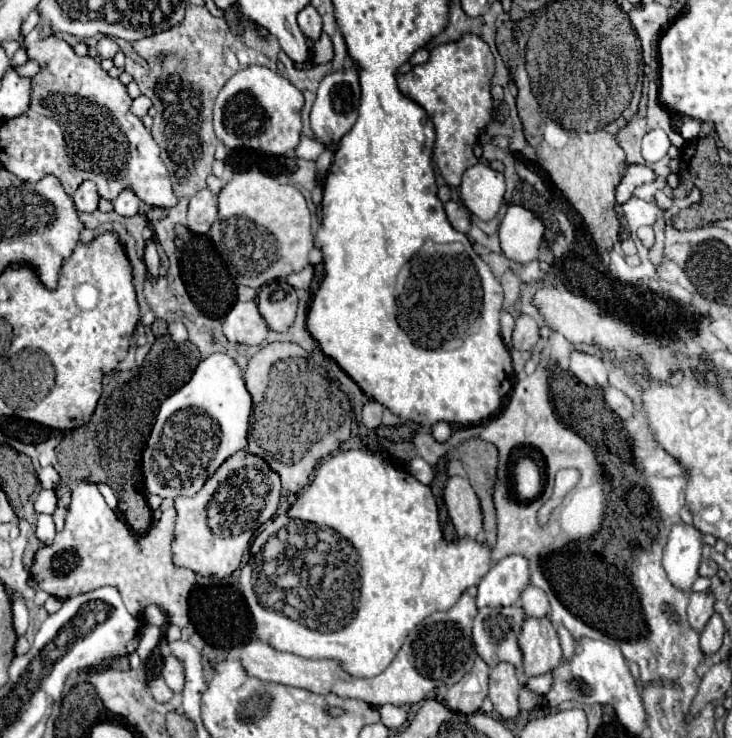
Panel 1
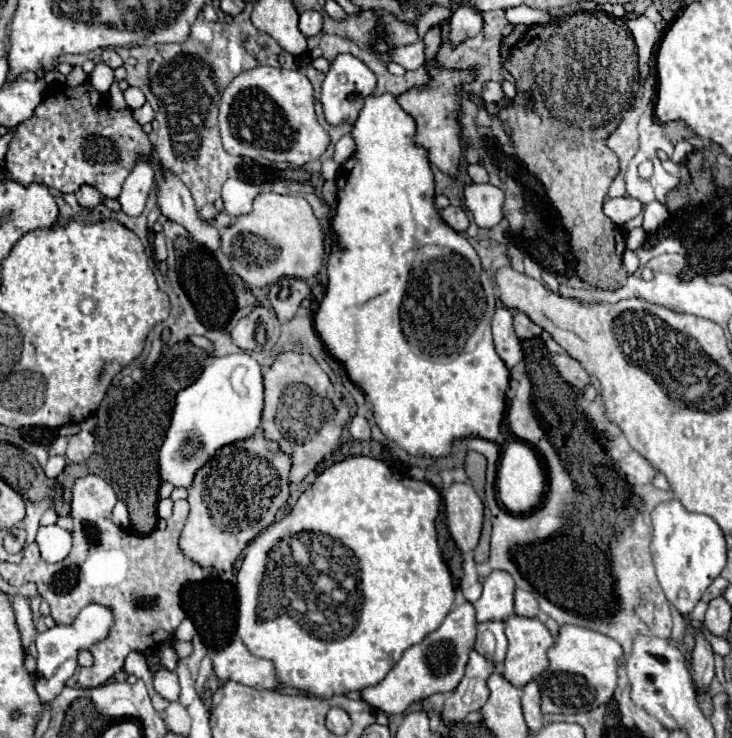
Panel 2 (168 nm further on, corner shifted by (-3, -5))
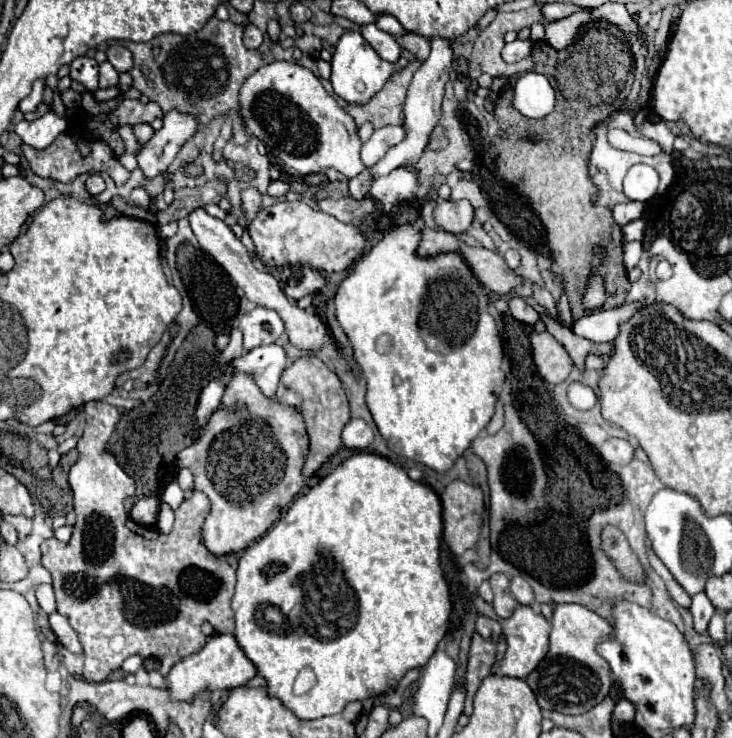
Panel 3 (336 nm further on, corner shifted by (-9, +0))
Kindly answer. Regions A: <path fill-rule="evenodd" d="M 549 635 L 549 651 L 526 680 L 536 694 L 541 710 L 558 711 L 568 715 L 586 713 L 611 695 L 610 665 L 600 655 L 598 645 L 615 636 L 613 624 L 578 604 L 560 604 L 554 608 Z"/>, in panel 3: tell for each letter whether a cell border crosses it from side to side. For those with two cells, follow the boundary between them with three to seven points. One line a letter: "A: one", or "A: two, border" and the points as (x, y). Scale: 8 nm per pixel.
A: one

